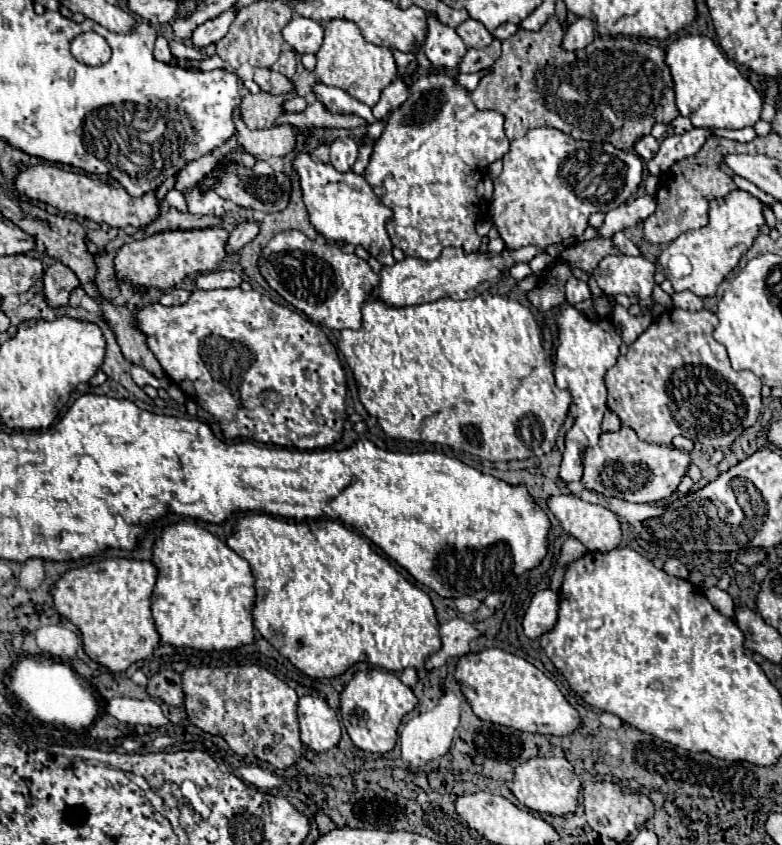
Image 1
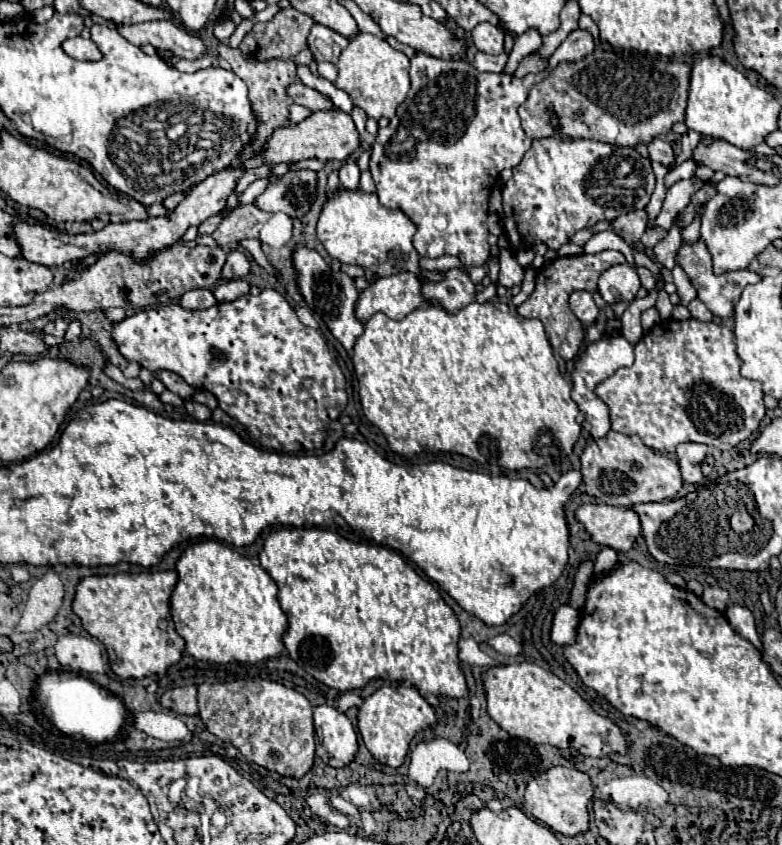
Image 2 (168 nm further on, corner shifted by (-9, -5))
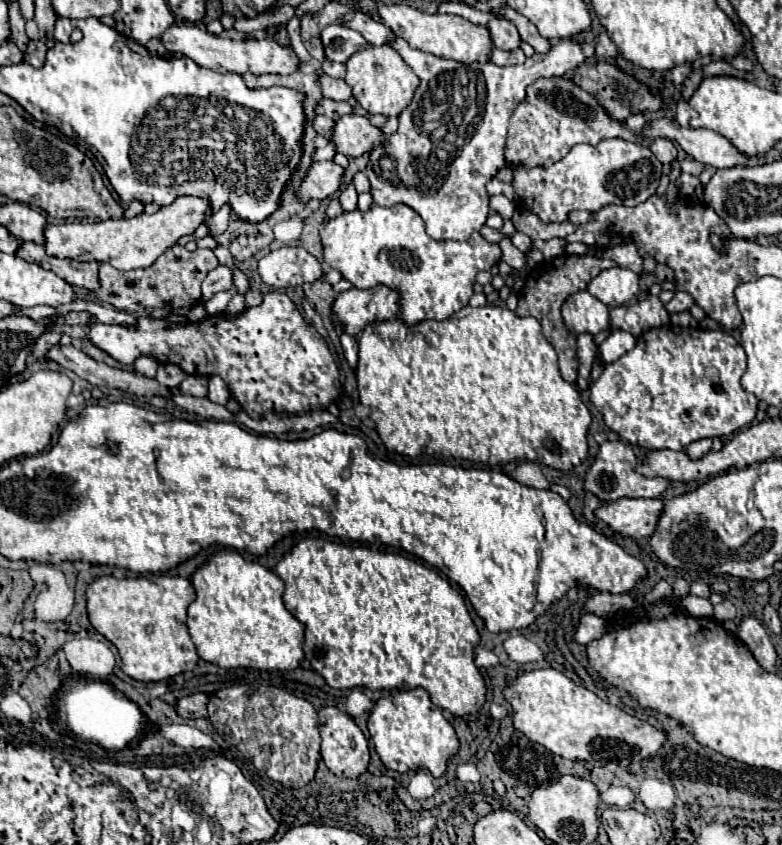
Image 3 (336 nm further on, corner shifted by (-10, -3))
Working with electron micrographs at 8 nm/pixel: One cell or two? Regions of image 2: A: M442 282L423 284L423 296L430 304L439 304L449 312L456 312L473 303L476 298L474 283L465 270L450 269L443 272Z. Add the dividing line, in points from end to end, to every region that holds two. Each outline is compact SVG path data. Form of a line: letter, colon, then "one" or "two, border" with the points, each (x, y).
A: one

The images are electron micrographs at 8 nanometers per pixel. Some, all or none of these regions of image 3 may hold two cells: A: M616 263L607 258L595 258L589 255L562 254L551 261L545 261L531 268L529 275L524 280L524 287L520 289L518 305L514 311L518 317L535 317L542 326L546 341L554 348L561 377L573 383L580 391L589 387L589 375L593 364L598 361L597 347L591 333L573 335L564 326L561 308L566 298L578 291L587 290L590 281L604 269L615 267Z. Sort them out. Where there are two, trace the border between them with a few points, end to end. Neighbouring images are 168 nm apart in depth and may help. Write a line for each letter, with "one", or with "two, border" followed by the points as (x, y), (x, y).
A: two, border (576, 336), (575, 355), (578, 367), (575, 384)

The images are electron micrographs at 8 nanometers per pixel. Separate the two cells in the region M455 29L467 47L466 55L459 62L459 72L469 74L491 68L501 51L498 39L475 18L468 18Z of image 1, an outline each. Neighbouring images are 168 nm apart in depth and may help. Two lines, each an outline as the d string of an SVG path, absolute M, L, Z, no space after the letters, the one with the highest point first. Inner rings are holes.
M468 18L468 20L461 22L455 29L467 49L483 49L489 46L494 40L494 36L486 30L484 24L475 20L475 18Z
M494 39L489 46L483 49L467 49L466 55L459 62L459 72L469 74L491 68L499 58L500 51L501 43L498 39Z

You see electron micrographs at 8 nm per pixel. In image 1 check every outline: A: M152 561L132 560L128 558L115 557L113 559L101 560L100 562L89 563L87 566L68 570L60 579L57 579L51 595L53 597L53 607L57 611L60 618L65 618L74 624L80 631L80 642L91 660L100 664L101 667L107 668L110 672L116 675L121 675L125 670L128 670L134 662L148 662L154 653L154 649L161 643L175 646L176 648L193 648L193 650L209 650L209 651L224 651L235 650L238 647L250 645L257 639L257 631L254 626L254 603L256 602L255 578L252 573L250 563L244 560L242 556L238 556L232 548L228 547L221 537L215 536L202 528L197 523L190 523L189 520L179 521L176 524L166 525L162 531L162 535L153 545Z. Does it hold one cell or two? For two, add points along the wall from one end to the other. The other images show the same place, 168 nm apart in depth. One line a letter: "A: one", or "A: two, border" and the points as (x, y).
A: two, border (152, 561), (157, 570), (157, 576), (151, 589), (150, 613), (161, 642)

